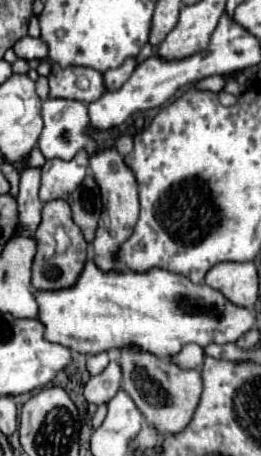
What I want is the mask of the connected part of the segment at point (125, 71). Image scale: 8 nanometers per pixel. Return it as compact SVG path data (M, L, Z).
M129 58L129 60L123 62L123 66L119 66L119 68L115 68L115 70L107 70L107 72L103 74L105 90L107 90L107 92L113 92L113 90L121 88L121 84L131 76L131 72L135 70L135 66L137 66L135 58Z

